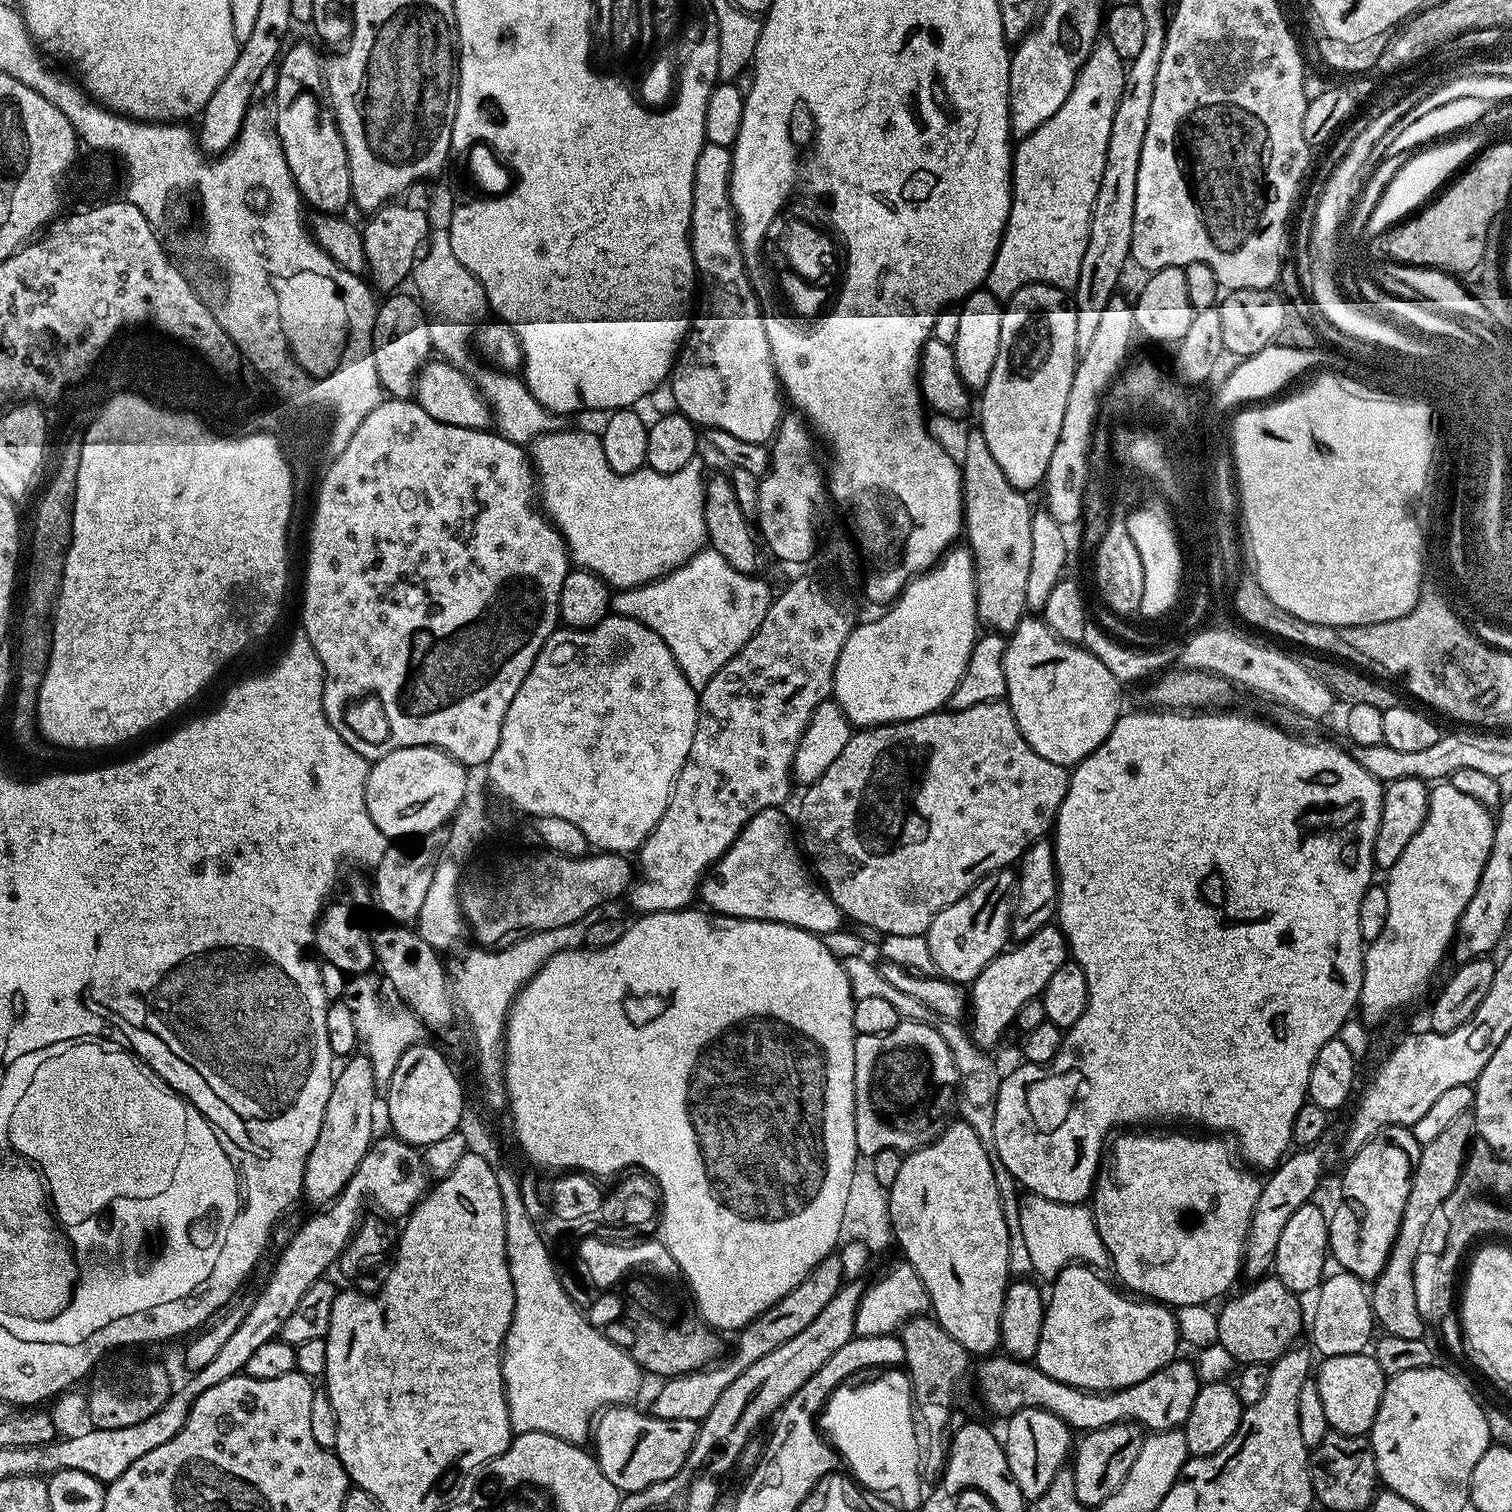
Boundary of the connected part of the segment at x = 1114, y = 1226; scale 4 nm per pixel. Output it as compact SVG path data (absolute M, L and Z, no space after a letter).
M1124 1130L1117 1135L1120 1137L1116 1141L1113 1139L1107 1145L1106 1151L1100 1161L1100 1171L1096 1173L1096 1186L1092 1189L1090 1197L1092 1218L1096 1222L1096 1229L1104 1243L1107 1259L1109 1261L1112 1259L1112 1264L1116 1267L1117 1274L1120 1275L1121 1282L1119 1281L1119 1283L1125 1289L1133 1288L1133 1290L1128 1289L1133 1293L1145 1292L1148 1295L1145 1297L1151 1298L1153 1301L1165 1306L1175 1306L1177 1309L1182 1306L1190 1306L1191 1304L1208 1304L1212 1302L1215 1296L1222 1295L1235 1282L1236 1275L1238 1277L1241 1275L1244 1243L1248 1237L1250 1218L1254 1214L1254 1204L1258 1202L1262 1180L1261 1177L1256 1177L1259 1175L1255 1171L1249 1170L1239 1163L1236 1165L1232 1161L1232 1152L1234 1156L1233 1145L1219 1135L1200 1134L1204 1136L1187 1136L1184 1132L1160 1131L1164 1130L1152 1130L1149 1131L1152 1132L1149 1136L1139 1136L1136 1133L1139 1131Z

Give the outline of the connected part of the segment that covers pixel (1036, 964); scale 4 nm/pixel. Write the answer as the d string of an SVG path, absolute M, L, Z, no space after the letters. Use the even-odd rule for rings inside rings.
M1056 922L1042 925L1015 946L1017 948L1009 947L994 957L970 985L970 1035L977 1047L983 1050L995 1049L1004 1040L1004 1031L1015 1025L1018 1010L1022 1010L1026 1002L1037 999L1058 966L1070 960L1068 940Z

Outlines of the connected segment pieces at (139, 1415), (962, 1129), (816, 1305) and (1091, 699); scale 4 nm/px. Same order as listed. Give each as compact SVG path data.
M120 1356L111 1360L91 1377L92 1385L86 1388L94 1428L118 1430L134 1426L134 1422L146 1422L150 1414L158 1414L158 1410L166 1406L168 1397L174 1391L174 1383L162 1365L139 1360L136 1356Z
M960 1118L955 1122L949 1123L931 1144L927 1144L925 1148L918 1148L914 1152L909 1152L904 1156L902 1170L898 1170L898 1178L894 1178L892 1187L887 1189L886 1192L889 1222L892 1224L892 1235L895 1243L900 1243L900 1248L904 1251L905 1258L908 1259L907 1267L915 1271L917 1278L924 1284L924 1289L928 1293L930 1312L935 1321L944 1328L946 1334L950 1334L952 1338L960 1342L969 1354L975 1354L975 1352L992 1354L1000 1348L1000 1319L1002 1318L1004 1295L1010 1283L1008 1270L1010 1242L1008 1241L1006 1221L1003 1217L1002 1202L999 1201L998 1186L995 1185L994 1171L991 1170L987 1152L983 1149L982 1142L979 1141L977 1134L966 1121Z
M833 1254L822 1262L818 1262L818 1266L814 1266L811 1274L797 1288L790 1290L790 1294L783 1296L777 1304L770 1306L762 1315L755 1316L745 1328L739 1329L737 1336L740 1337L737 1338L732 1353L730 1353L730 1348L723 1359L709 1367L665 1379L661 1383L664 1385L657 1390L656 1397L652 1400L651 1415L667 1420L694 1420L697 1422L704 1420L706 1414L714 1410L714 1402L722 1398L722 1390L726 1390L726 1386L730 1386L730 1382L734 1382L734 1378L738 1378L742 1370L754 1366L758 1358L770 1354L770 1350L778 1350L778 1346L790 1342L794 1334L806 1330L806 1326L810 1326L810 1322L814 1322L814 1318L822 1314L826 1302L830 1302L830 1298L838 1294L845 1280L839 1255Z
M1025 618L1007 637L1004 650L1004 669L1006 670L1006 703L1012 708L1022 730L1022 738L1030 742L1042 758L1065 766L1075 766L1086 759L1114 730L1116 719L1122 715L1120 690L1122 684L1110 674L1106 666L1079 644L1068 644L1060 640L1048 629L1043 619Z

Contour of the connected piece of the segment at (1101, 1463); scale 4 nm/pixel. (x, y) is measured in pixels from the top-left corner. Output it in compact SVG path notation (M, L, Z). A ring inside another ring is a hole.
M1132 1421L1114 1423L1102 1430L1085 1433L1075 1447L1071 1467L1078 1502L1094 1510L1102 1502L1106 1502L1106 1498L1113 1496L1122 1486L1122 1482L1126 1482L1126 1474L1138 1458L1143 1437L1144 1430Z

